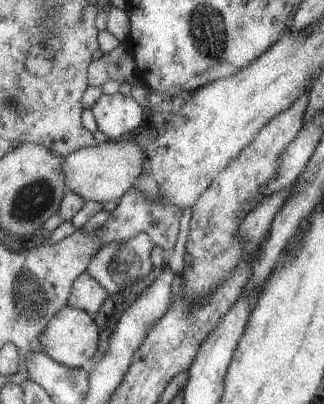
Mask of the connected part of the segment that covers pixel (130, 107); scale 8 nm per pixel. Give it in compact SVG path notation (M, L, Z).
M120 91L112 95L102 94L91 110L97 128L110 140L132 136L132 131L138 131L144 121L144 109L138 105L138 101Z

